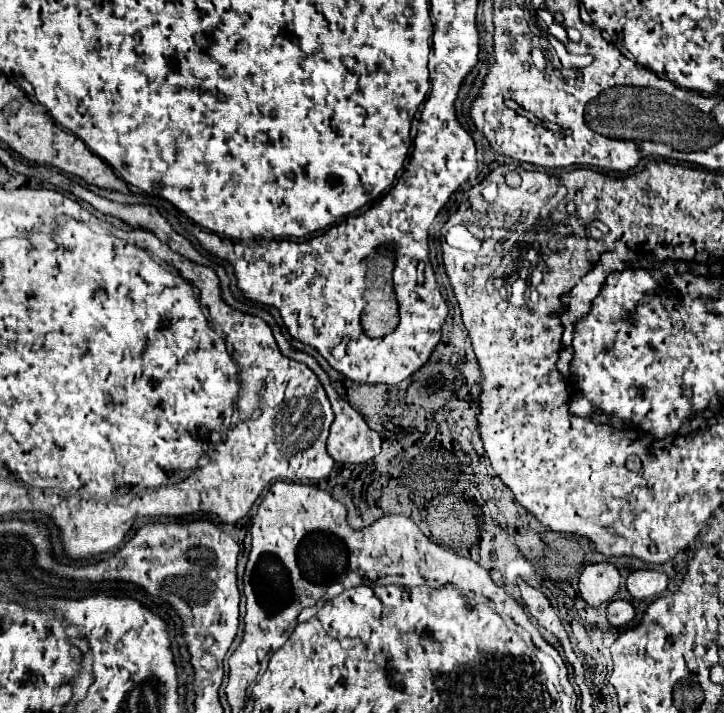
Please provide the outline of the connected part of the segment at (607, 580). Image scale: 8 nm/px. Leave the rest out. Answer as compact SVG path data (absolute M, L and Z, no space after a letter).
M589 564L579 576L579 592L589 606L601 606L617 594L619 582L621 576L613 564Z

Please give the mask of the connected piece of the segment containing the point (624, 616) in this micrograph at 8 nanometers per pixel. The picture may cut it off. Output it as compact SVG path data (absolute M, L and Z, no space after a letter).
M613 600L607 606L607 620L615 628L621 628L621 626L629 624L633 618L635 618L635 608L631 606L629 600Z

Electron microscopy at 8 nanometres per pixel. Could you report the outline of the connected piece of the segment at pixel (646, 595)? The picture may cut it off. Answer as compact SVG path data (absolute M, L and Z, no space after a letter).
M635 570L627 578L627 590L637 600L657 598L667 588L667 576L657 570Z

